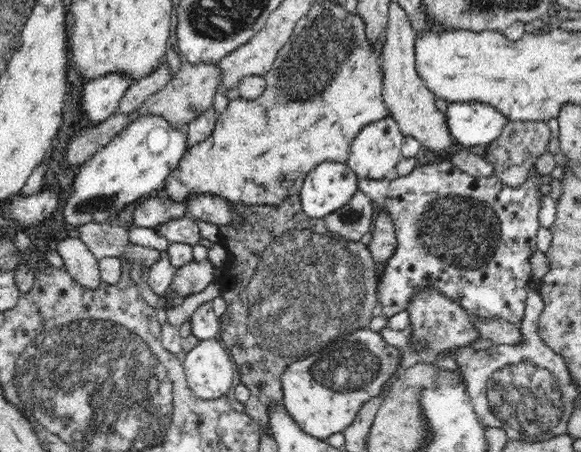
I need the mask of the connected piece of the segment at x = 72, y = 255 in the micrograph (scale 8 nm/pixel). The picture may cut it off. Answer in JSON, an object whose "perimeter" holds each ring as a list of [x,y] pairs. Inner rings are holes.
{"perimeter":[[[79,238],[58,240],[56,251],[63,260],[63,268],[85,288],[97,288],[101,284],[98,260]]]}

